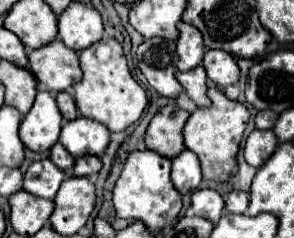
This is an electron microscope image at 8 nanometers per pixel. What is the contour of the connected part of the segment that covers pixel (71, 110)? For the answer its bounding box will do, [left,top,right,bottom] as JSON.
[56,92,78,120]

